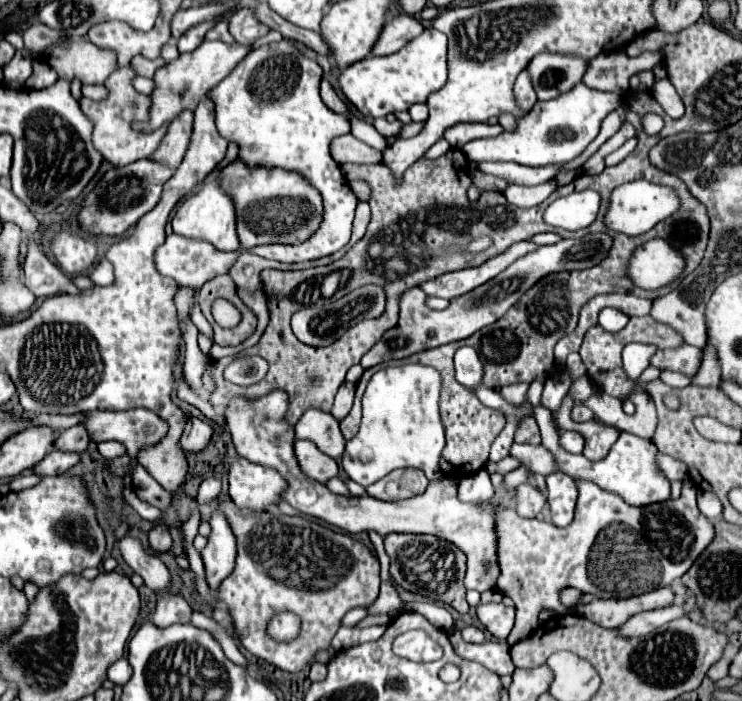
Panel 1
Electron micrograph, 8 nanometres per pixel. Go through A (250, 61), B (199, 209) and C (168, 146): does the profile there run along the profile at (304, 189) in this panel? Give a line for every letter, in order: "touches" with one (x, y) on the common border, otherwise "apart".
A: touches (307, 181)
B: touches (233, 209)
C: apart

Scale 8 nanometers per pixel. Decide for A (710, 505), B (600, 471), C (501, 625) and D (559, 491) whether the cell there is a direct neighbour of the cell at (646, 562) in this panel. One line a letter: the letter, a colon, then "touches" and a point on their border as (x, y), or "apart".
A: touches (699, 508)
B: touches (619, 496)
C: touches (513, 624)
D: touches (574, 510)

